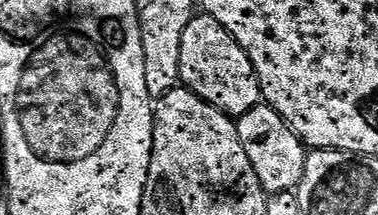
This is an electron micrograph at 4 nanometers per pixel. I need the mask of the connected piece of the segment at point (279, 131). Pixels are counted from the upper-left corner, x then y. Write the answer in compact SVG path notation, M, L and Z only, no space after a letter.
M257 105L239 116L235 120L236 132L242 141L242 149L252 166L252 172L255 173L260 186L265 192L292 191L299 184L302 173L304 172L304 156L306 154L305 144L293 133L292 128L285 123L284 119L272 107L267 105Z

